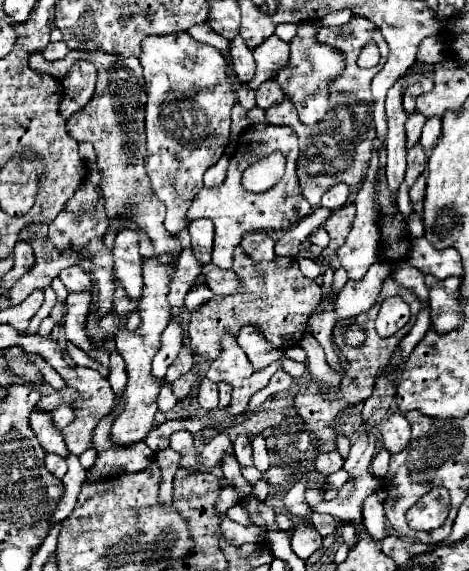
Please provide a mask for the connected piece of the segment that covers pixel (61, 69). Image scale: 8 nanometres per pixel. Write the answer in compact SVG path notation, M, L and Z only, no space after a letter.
M70 51L64 61L50 63L50 73L54 77L64 77L70 65L76 59L90 61L98 71L96 91L86 107L76 111L66 121L66 131L76 141L90 141L98 155L98 165L104 169L104 181L100 183L100 191L106 199L108 213L116 217L116 209L124 205L124 201L132 201L136 205L136 223L148 231L152 243L156 245L156 253L172 253L178 257L180 245L172 233L164 229L164 203L152 197L148 189L148 175L144 169L144 101L146 101L146 85L142 77L142 65L136 57L118 57L106 51Z

